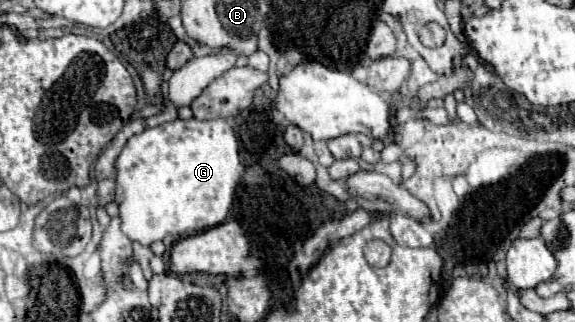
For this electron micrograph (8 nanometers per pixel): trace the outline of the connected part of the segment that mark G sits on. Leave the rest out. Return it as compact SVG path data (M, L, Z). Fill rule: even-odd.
M175 119L147 129L127 141L115 167L121 229L145 247L165 235L185 237L223 223L245 169L227 119Z

